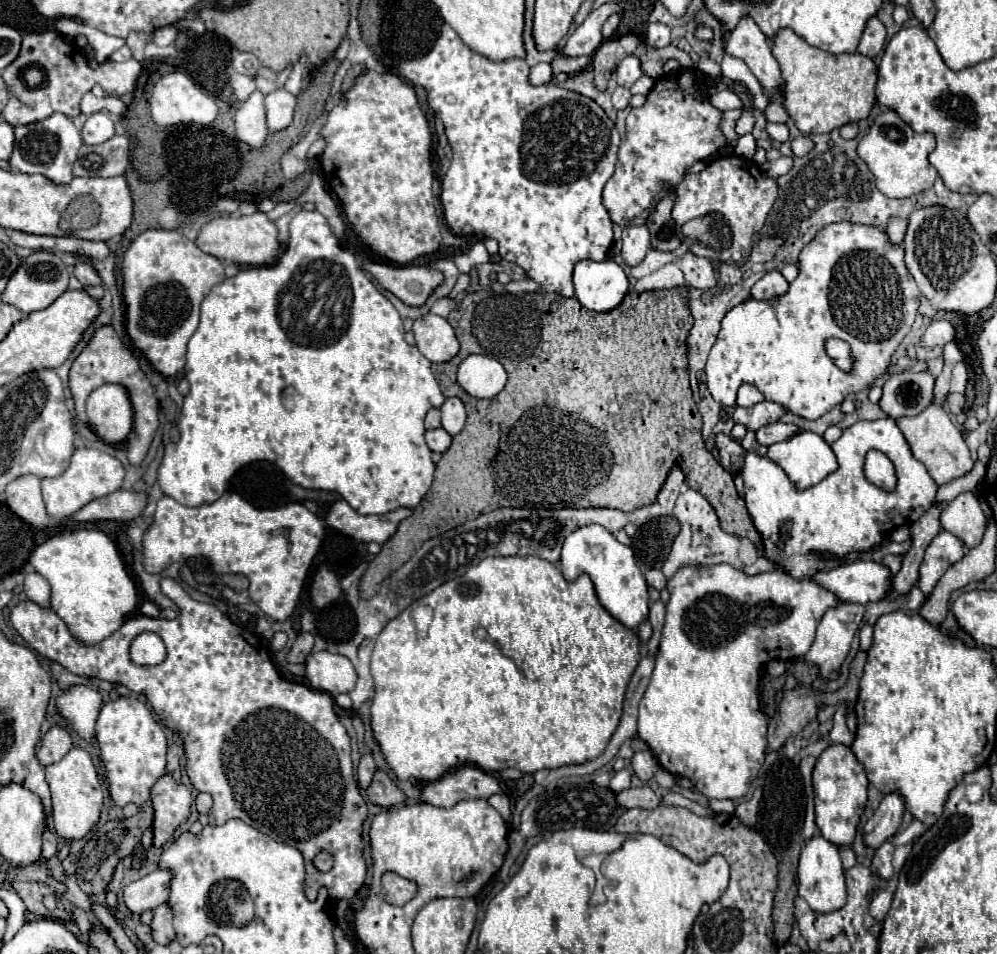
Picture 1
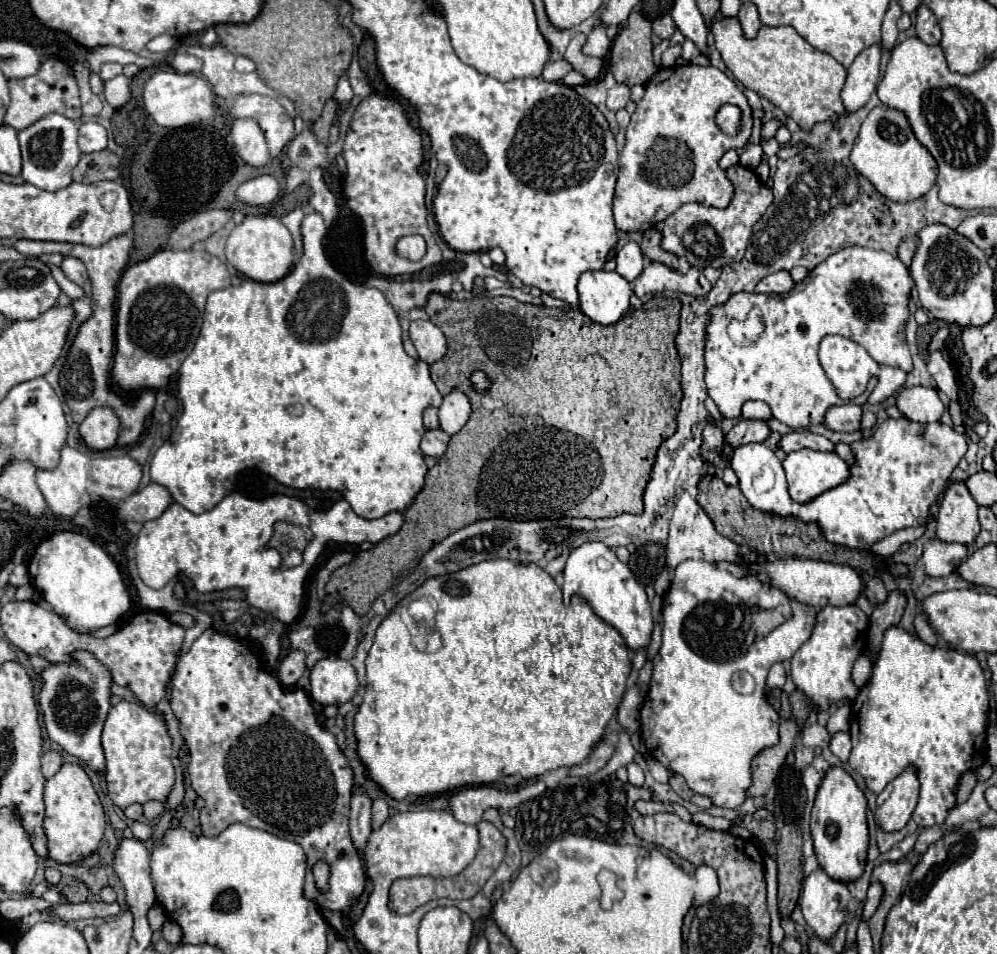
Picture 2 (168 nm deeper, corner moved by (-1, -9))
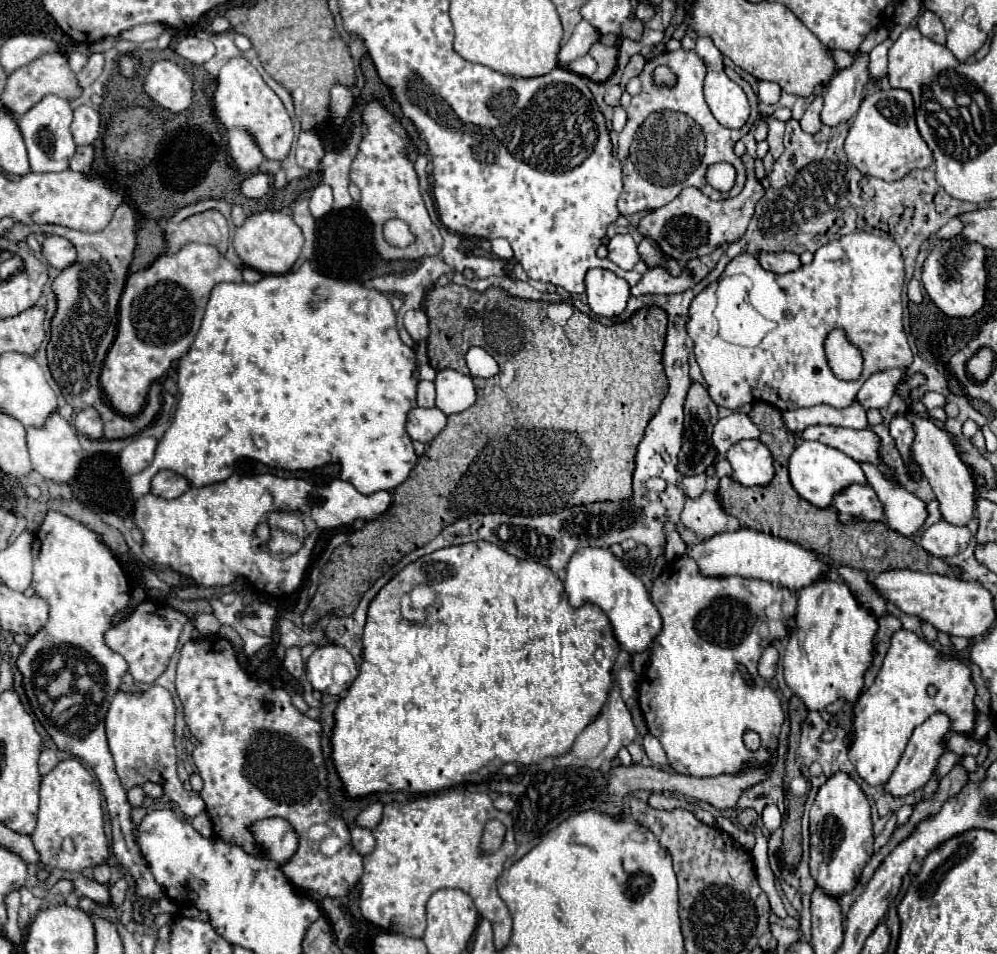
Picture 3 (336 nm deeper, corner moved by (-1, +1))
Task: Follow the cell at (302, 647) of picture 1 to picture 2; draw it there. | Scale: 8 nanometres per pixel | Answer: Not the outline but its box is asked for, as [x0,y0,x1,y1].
[279,650,305,686]

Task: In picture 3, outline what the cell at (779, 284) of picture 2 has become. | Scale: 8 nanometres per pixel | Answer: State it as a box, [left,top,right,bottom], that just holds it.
[759,252,801,274]

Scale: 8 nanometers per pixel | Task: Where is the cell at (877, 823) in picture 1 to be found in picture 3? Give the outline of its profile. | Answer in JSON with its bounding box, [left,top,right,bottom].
[885,712,981,796]

